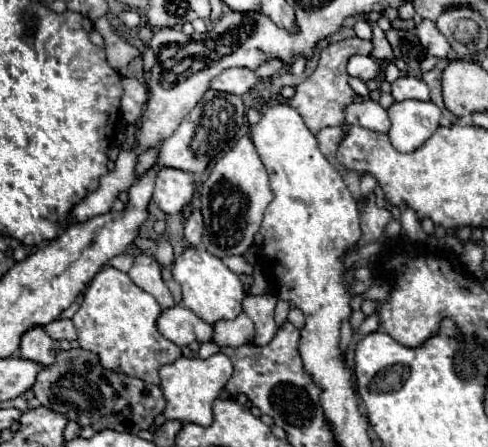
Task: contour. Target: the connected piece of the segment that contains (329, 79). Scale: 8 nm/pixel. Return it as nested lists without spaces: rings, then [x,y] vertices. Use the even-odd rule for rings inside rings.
[[[358,37],[338,41],[338,43],[330,43],[326,49],[320,51],[316,71],[296,87],[296,95],[288,101],[302,115],[302,119],[306,121],[306,125],[312,133],[318,133],[322,127],[342,125],[344,123],[342,109],[354,101],[364,101],[364,97],[356,95],[348,85],[346,63],[352,55],[370,55],[370,51],[372,51],[372,41],[364,41]]]

